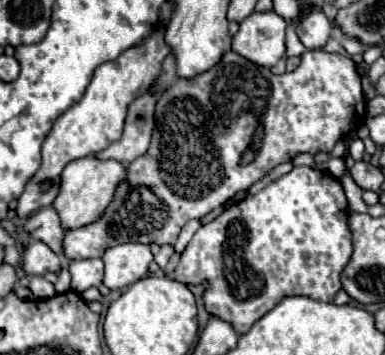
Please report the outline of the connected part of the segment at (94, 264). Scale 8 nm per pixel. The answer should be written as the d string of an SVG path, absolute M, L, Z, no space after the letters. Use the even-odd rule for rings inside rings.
M101 258L71 260L67 270L71 272L71 290L79 294L91 286L99 286L103 280L103 260Z

